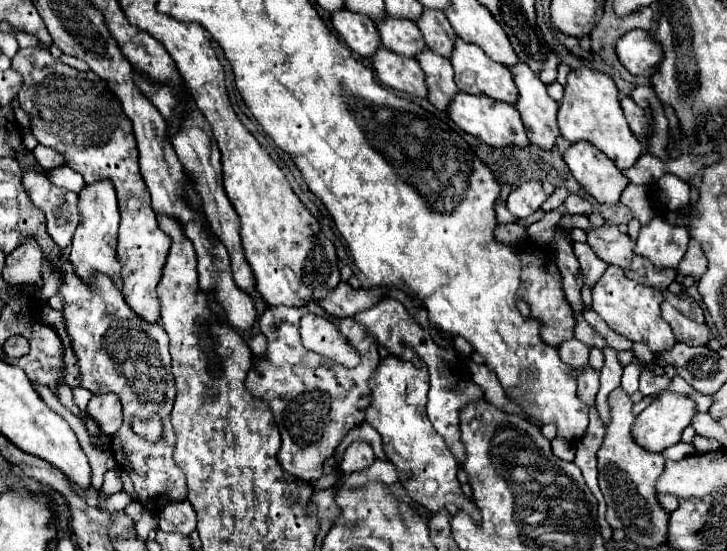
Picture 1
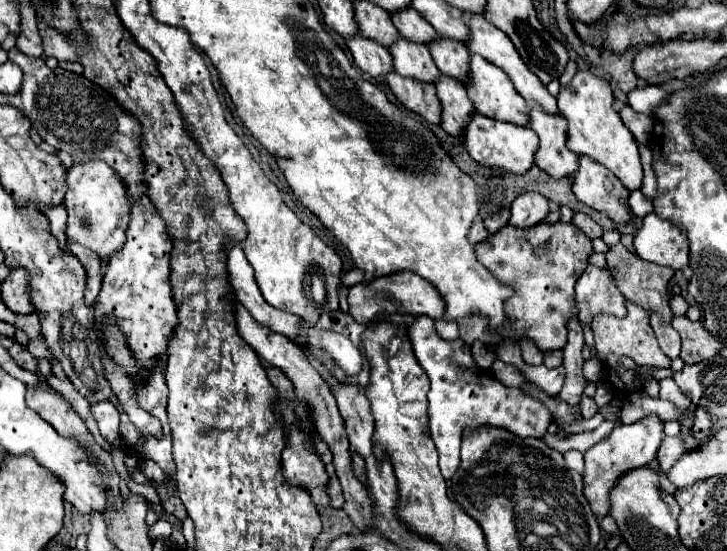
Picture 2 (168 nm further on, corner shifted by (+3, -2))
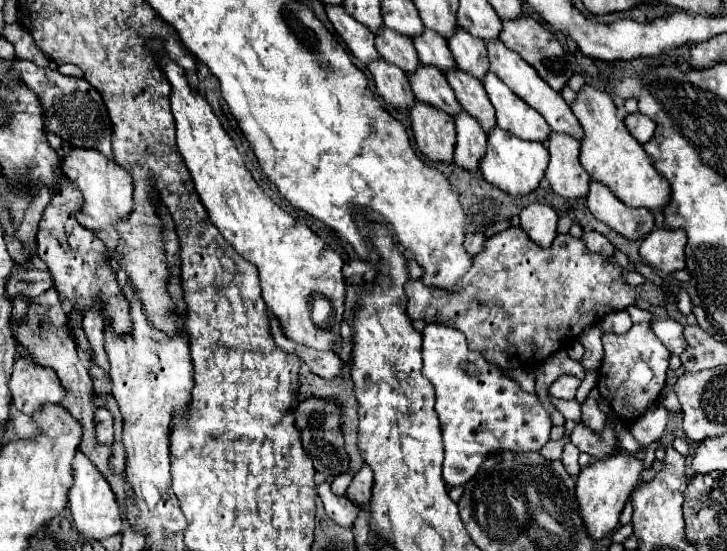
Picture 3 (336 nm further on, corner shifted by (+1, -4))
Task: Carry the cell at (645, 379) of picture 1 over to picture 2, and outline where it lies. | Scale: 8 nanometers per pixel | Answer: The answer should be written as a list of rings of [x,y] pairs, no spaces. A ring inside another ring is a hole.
[[[617,243],[615,247],[611,247],[611,251],[607,253],[607,263],[613,269],[613,281],[619,287],[619,291],[629,299],[639,303],[639,307],[643,307],[645,311],[649,311],[649,323],[655,331],[657,343],[661,347],[661,351],[669,357],[675,359],[679,357],[679,349],[681,349],[681,339],[679,335],[673,331],[671,327],[671,319],[673,319],[673,311],[669,307],[669,281],[673,277],[673,269],[669,267],[657,267],[653,263],[641,261],[637,255],[629,253],[621,243]],[[643,269],[645,269],[645,279],[643,279]]]

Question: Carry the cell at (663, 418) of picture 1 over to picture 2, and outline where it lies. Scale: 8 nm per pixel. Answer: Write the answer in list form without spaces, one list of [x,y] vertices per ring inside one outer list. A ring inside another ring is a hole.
[[[649,415],[637,423],[625,425],[619,423],[609,437],[593,445],[589,451],[585,451],[585,473],[583,473],[583,483],[585,483],[585,495],[587,501],[591,503],[591,511],[595,511],[595,517],[605,517],[609,513],[609,499],[607,495],[611,493],[611,487],[615,487],[615,479],[619,475],[625,475],[627,471],[633,471],[635,467],[647,467],[661,445],[663,439],[663,423],[657,415]]]

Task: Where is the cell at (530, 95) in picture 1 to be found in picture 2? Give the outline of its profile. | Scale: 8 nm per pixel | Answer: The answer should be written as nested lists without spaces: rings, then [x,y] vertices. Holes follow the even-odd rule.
[[[539,107],[531,109],[531,129],[539,135],[535,165],[555,179],[573,177],[579,169],[579,155],[567,149],[567,121],[549,115]]]

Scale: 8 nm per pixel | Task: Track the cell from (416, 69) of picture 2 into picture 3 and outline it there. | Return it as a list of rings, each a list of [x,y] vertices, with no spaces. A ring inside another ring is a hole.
[[[419,65],[413,73],[409,73],[409,83],[419,101],[429,101],[429,105],[445,109],[445,113],[449,115],[461,109],[443,71],[435,65]]]

